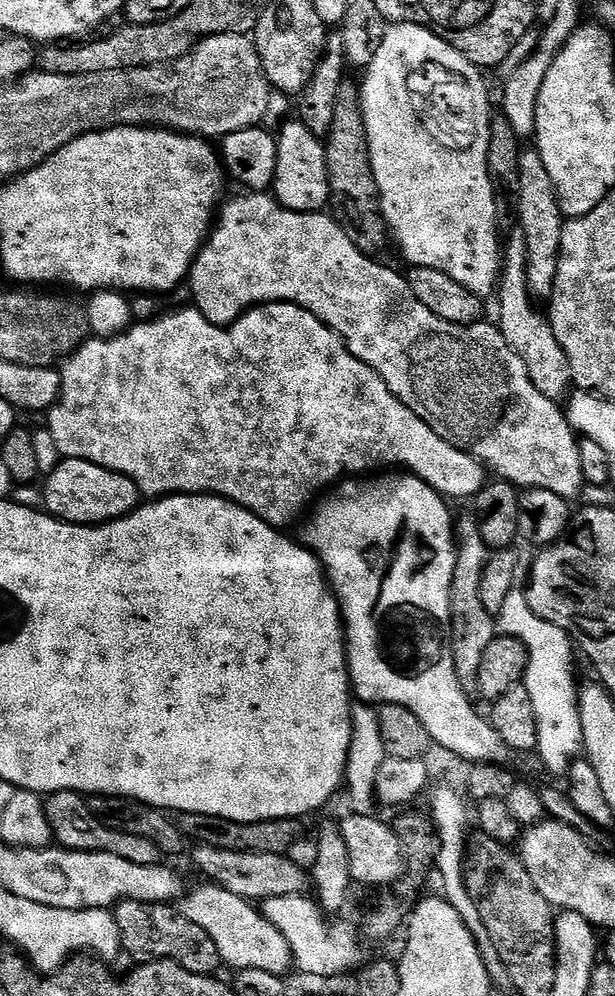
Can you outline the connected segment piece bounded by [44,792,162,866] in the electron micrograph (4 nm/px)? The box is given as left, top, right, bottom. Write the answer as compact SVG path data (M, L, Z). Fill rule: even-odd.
M54 792L44 800L46 818L50 822L53 841L61 848L69 848L75 852L101 852L102 854L118 854L118 858L126 858L126 862L134 862L134 866L154 866L160 864L162 857L158 846L150 842L150 838L142 838L138 834L126 834L119 828L100 820L88 808L88 800L78 792Z

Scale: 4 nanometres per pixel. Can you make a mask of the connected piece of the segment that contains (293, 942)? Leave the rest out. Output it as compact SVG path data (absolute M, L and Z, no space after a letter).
M307 895L287 896L270 898L262 904L263 916L278 926L282 938L290 942L293 965L308 976L340 976L351 968L359 969L365 963L361 933L357 929L355 932L348 924L332 924L328 928L329 917L324 909L315 899L308 899Z

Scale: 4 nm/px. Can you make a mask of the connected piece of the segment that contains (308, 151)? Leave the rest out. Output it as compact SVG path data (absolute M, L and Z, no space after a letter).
M288 118L278 128L276 136L278 162L271 191L283 208L295 212L324 212L329 207L332 195L324 146L325 141L319 136L310 134L310 130L298 118Z

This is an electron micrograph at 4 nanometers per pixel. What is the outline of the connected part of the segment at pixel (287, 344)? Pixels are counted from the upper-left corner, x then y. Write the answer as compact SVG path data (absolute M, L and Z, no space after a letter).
M261 304L258 308L243 312L232 324L221 326L211 324L195 306L187 307L180 308L177 312L165 311L155 319L133 323L132 327L119 336L89 338L80 345L77 352L63 361L59 369L60 398L46 413L46 431L54 434L54 442L58 442L61 457L94 462L106 470L114 470L135 482L141 493L148 498L221 496L250 510L271 528L281 530L287 529L287 524L298 519L304 507L307 509L321 493L331 489L337 482L345 478L356 478L373 470L388 470L391 469L388 468L391 464L396 467L393 469L407 470L411 475L425 480L435 492L453 501L464 500L467 496L476 498L483 492L484 485L488 482L486 467L470 454L434 434L434 430L430 430L430 426L426 426L426 422L422 422L422 418L418 418L414 410L407 408L392 393L390 386L382 382L379 374L370 370L366 362L354 358L341 336L330 330L330 326L323 324L317 316L310 314L310 310L297 304Z

